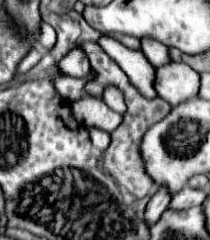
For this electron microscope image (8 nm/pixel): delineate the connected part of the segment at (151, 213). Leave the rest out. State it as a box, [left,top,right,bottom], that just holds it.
[146,187,172,223]

